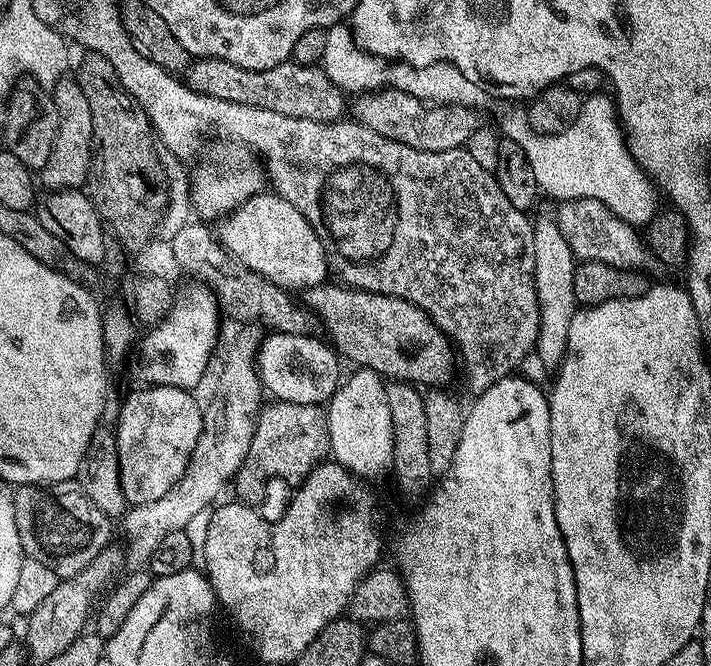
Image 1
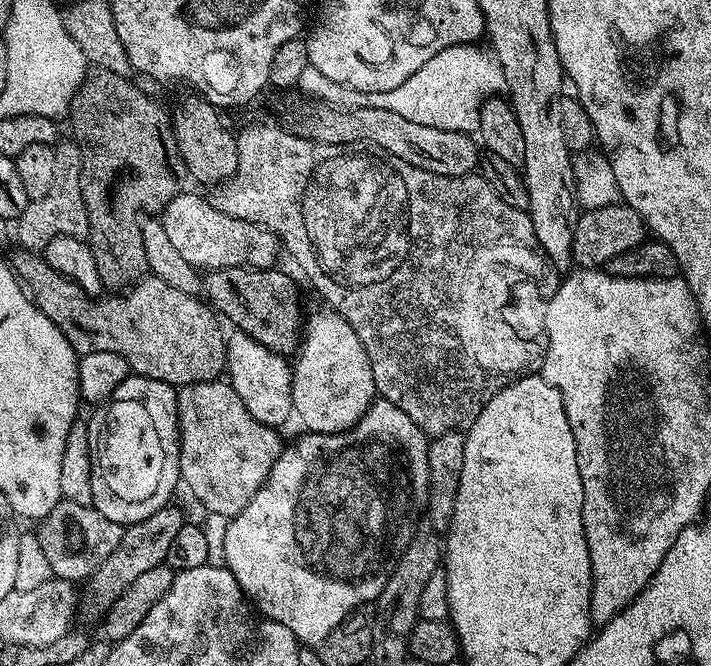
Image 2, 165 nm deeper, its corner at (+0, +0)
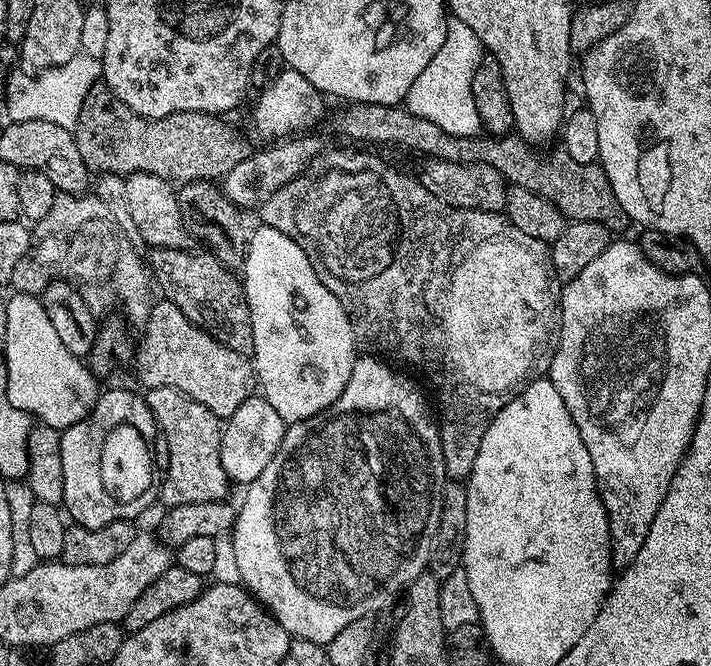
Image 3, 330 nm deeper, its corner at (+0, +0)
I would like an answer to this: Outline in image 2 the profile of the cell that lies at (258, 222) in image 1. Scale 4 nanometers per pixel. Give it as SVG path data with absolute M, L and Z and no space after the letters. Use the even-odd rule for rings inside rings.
M182 190L167 204L162 213L162 221L171 245L182 254L186 261L197 270L219 270L221 268L271 268L277 263L276 255L281 255L282 245L269 228L251 224L233 216L227 216L212 204L211 199L199 196L196 192Z

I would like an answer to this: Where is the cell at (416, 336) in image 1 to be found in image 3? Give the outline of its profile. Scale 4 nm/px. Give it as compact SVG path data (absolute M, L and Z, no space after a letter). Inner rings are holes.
M152 248L150 276L155 287L160 287L164 291L163 299L178 306L190 322L212 333L230 350L251 357L252 328L248 325L248 303L241 277L233 269L219 264L207 251L192 251L188 248Z

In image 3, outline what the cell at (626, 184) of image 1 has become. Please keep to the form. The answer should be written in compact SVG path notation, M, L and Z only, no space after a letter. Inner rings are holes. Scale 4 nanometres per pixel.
M456 20L449 23L442 50L438 50L438 54L434 54L434 58L430 58L430 62L421 68L418 78L414 78L414 86L410 86L408 91L406 107L418 118L426 118L434 122L434 126L442 126L446 134L477 135L481 127L478 106L474 106L472 83L474 70L478 70L478 62L485 54L478 34L474 34L466 22Z

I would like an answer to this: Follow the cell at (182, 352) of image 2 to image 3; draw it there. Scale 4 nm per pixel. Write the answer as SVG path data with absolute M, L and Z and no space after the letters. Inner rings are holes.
M168 300L153 303L143 324L144 337L138 340L134 369L145 389L173 388L194 398L194 402L202 402L206 410L221 418L232 416L257 391L256 370L251 359L230 350L212 333L190 322Z

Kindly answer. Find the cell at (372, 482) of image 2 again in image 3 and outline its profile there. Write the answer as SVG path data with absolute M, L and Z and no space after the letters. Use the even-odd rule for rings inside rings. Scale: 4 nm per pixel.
M361 355L354 362L354 370L350 374L350 382L346 382L346 390L342 390L342 394L332 403L324 412L319 412L316 416L311 416L305 420L299 420L297 424L289 424L284 429L284 437L278 446L278 450L274 454L274 458L270 458L270 466L266 466L266 470L262 470L262 474L258 474L258 478L254 478L252 484L247 485L244 501L239 501L238 511L236 513L236 525L230 533L234 542L234 559L238 561L238 574L240 575L240 584L247 588L261 604L264 609L287 630L289 636L298 639L305 639L308 642L314 642L327 646L334 638L334 634L338 634L338 630L350 626L350 622L354 622L354 618L362 618L363 616L372 616L380 612L396 595L399 597L401 593L407 589L409 584L414 582L414 578L418 578L428 567L428 559L430 558L430 546L434 546L434 534L438 534L438 518L442 514L442 494L444 493L445 480L448 475L444 459L442 458L442 442L440 441L440 429L438 427L437 417L428 409L428 404L424 401L424 396L420 393L420 388L415 384L415 379L407 380L404 376L399 376L397 369L391 363L385 362L383 359Z

